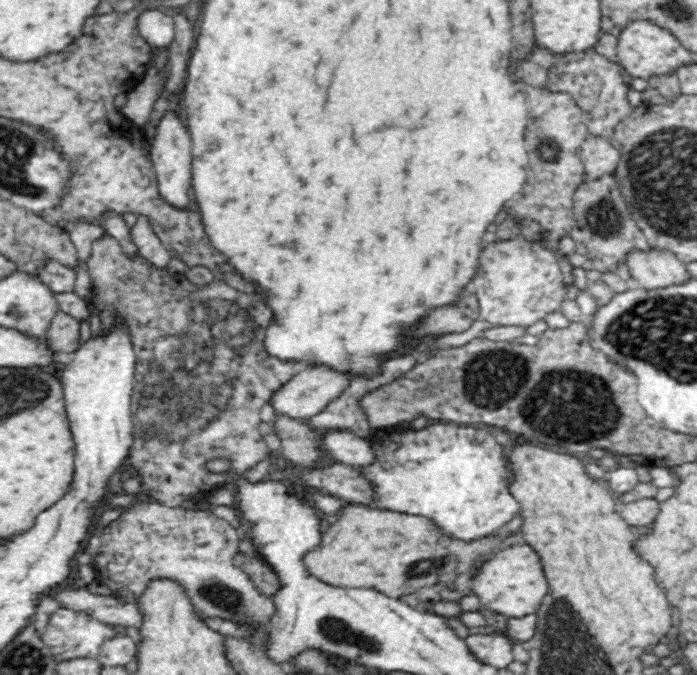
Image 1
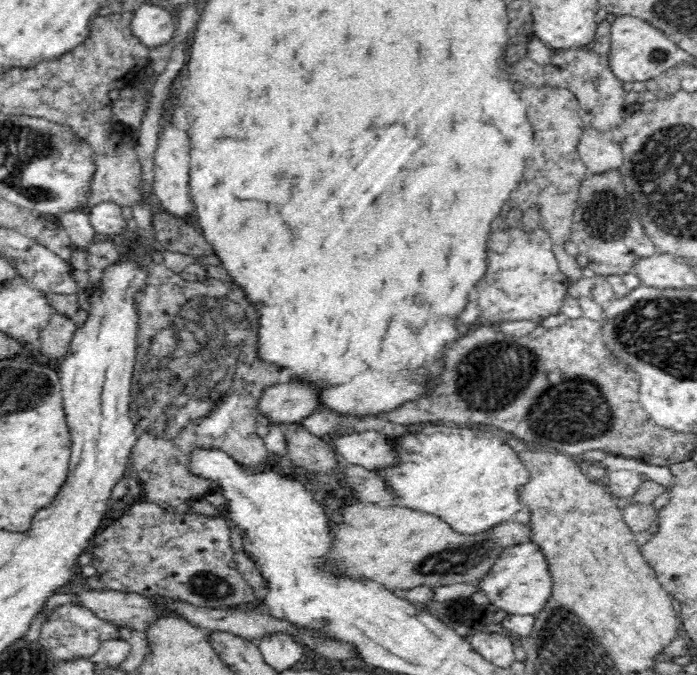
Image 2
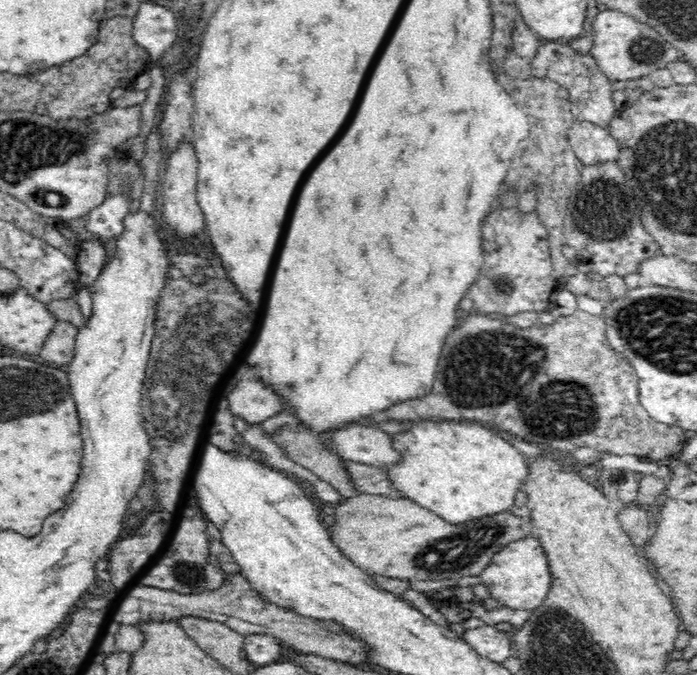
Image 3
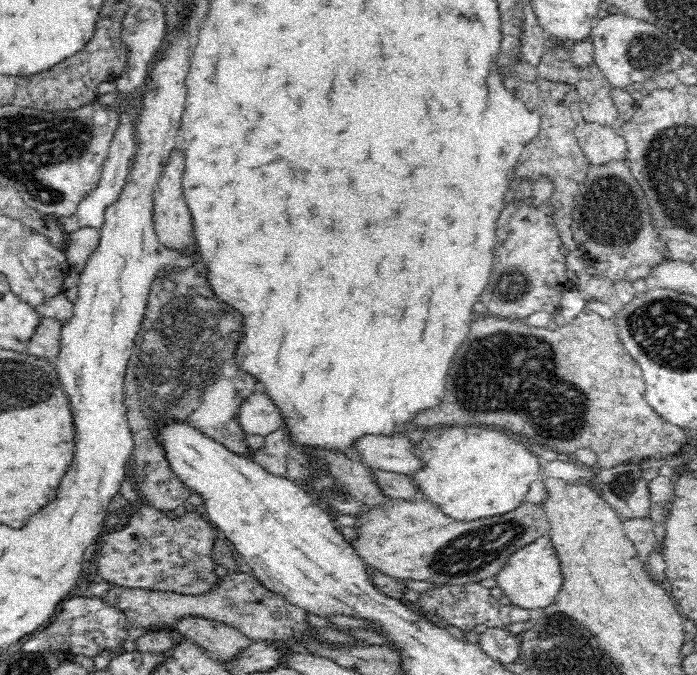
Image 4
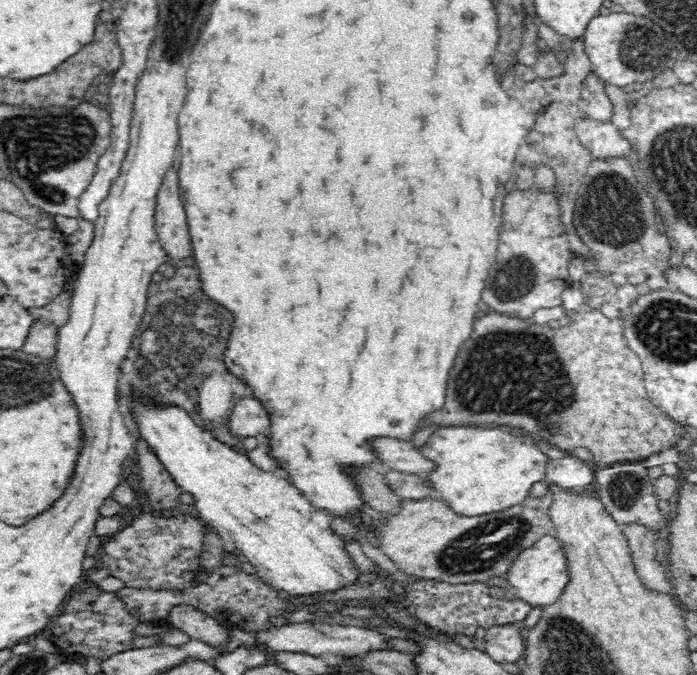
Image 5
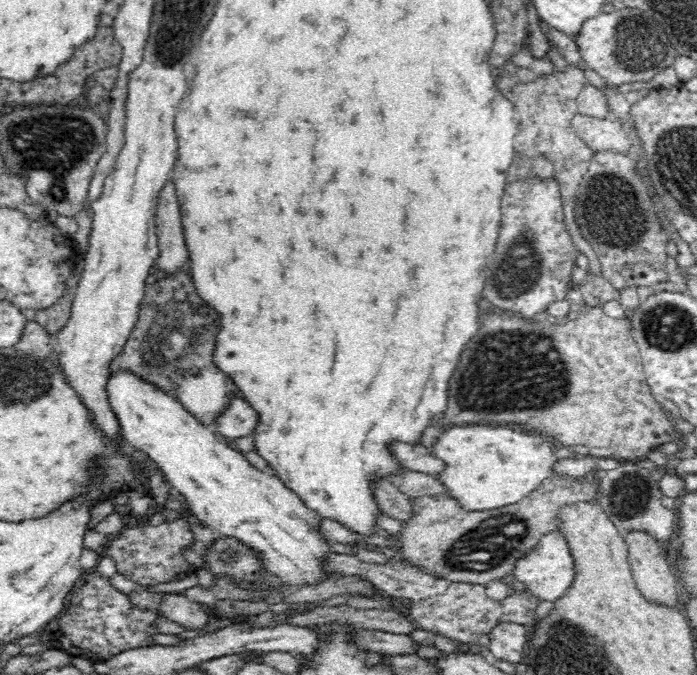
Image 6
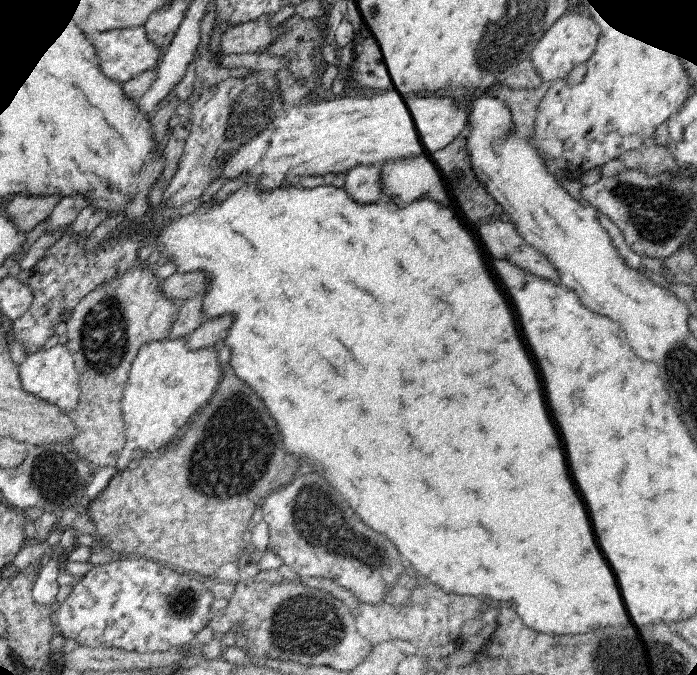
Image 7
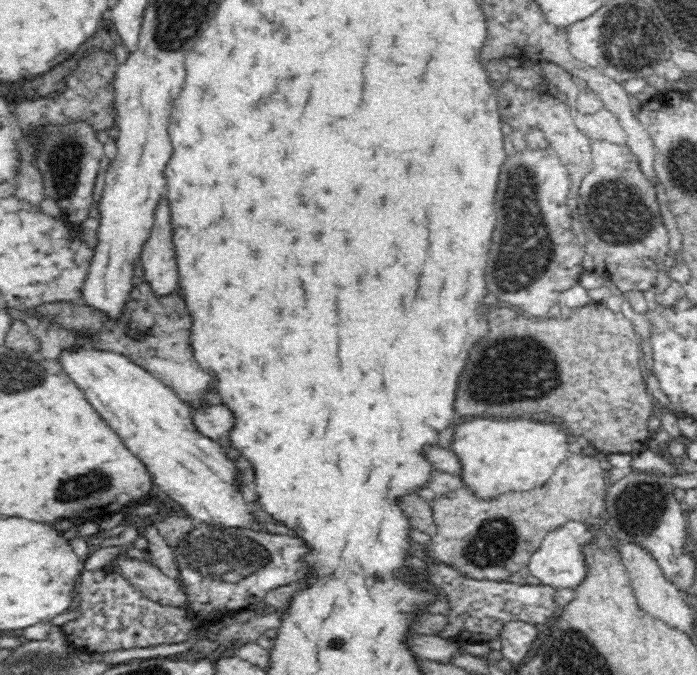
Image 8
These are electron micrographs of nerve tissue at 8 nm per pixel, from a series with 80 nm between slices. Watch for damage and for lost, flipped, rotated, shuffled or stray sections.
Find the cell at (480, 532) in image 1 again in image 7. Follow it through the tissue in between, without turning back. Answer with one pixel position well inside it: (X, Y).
(168, 383)

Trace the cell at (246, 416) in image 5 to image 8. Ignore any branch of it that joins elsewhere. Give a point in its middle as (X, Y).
(214, 422)

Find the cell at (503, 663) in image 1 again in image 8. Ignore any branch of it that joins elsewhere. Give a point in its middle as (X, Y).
(517, 638)

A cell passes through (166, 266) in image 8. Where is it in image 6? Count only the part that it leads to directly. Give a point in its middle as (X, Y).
(172, 255)

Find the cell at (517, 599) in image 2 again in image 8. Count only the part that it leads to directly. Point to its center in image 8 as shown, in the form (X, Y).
(560, 561)

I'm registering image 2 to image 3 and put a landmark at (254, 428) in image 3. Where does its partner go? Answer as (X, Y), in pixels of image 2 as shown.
(271, 437)

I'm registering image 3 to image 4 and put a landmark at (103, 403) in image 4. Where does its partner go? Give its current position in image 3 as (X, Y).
(116, 410)

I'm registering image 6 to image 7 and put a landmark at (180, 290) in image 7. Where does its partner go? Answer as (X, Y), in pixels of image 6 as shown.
(412, 507)

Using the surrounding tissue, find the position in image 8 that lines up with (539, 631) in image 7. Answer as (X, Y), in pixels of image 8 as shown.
(489, 18)

